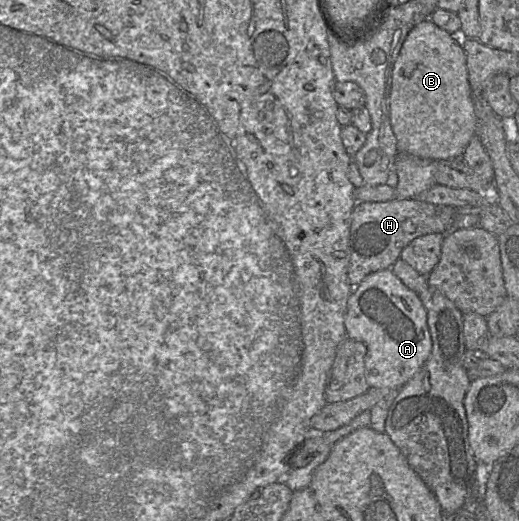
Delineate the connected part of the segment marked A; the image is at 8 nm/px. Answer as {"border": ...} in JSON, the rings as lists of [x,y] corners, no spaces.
{"border":[[[392,269],[367,275],[350,295],[344,327],[348,338],[366,346],[366,381],[370,388],[399,390],[428,360],[432,340],[427,312],[419,295],[407,288]]]}

